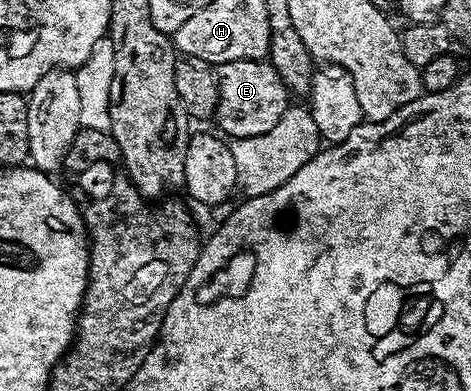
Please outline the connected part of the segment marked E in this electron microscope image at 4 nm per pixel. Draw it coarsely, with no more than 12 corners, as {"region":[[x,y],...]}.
{"region":[[267,59],[219,65],[214,124],[232,140],[266,134],[290,107]]}

